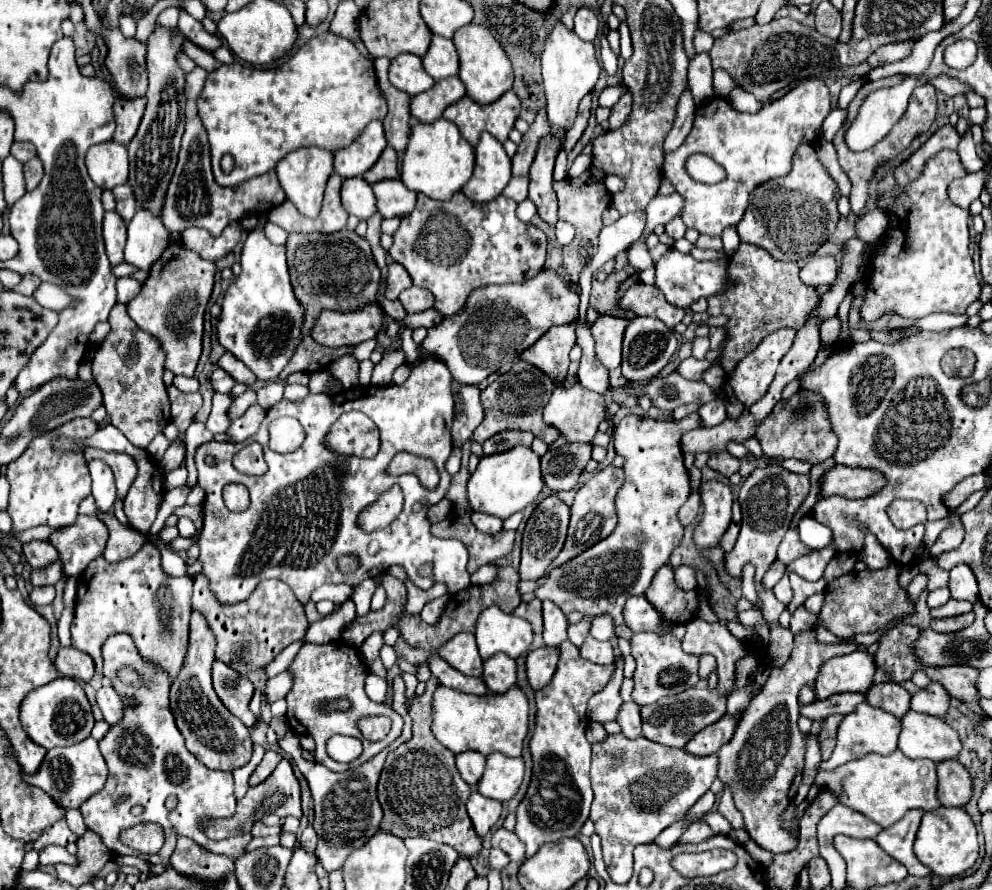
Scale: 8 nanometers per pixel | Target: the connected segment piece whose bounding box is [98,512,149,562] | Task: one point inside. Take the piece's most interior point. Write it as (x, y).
(123, 542)

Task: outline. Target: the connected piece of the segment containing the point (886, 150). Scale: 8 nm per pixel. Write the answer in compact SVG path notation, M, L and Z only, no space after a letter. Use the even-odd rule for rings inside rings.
M920 86L914 90L912 98L910 98L910 104L908 104L908 110L904 112L904 116L894 124L894 128L878 142L874 144L872 148L864 150L864 152L852 152L848 146L846 146L846 140L844 140L844 134L846 130L840 130L834 138L834 146L838 150L838 160L840 160L840 166L844 168L844 172L848 174L850 182L852 182L852 194L850 194L850 206L852 206L852 214L854 216L860 216L862 214L862 208L866 206L868 202L868 186L876 174L876 170L880 166L884 166L886 162L890 162L892 158L896 158L900 152L904 152L912 140L920 134L926 134L936 118L936 88L934 86Z

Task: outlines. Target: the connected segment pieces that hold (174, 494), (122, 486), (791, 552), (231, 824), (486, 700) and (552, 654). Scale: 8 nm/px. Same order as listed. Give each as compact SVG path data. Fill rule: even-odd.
M190 486L174 488L174 490L170 490L170 492L164 494L164 500L162 500L162 504L160 504L160 510L158 510L158 518L156 518L156 522L152 524L150 533L160 532L164 520L166 520L166 518L168 518L168 516L178 508L178 506L184 506L188 494L190 494Z
M86 448L84 458L86 458L86 462L90 462L94 458L106 460L108 466L112 466L112 472L114 472L114 478L116 478L116 494L118 494L118 498L126 496L128 488L132 486L132 482L136 478L136 462L128 454L106 452L98 450L98 448Z
M790 528L786 532L786 538L783 538L777 550L777 560L783 564L790 564L792 560L800 558L800 556L806 556L810 554L812 548L804 546L800 542L800 536L798 536L798 528Z
M286 758L276 766L276 770L272 772L272 778L264 780L256 788L250 788L246 792L246 796L242 800L238 800L238 808L236 808L234 816L222 818L222 820L212 820L206 826L206 834L212 840L220 840L220 838L230 838L230 836L236 836L236 834L244 834L244 832L250 832L252 826L258 820L262 820L266 814L276 814L280 818L286 818L286 816L302 818L302 810L300 810L300 784L298 784L298 780L296 780L296 776L292 772L292 766L290 766L290 762Z
M440 686L434 694L434 724L432 732L454 754L468 750L484 756L502 752L506 756L522 756L522 744L528 734L528 702L524 692L514 686L506 694L470 696L452 688Z
M538 648L532 650L526 658L526 670L528 670L528 680L534 690L542 690L544 686L550 684L556 664L558 664L558 648Z

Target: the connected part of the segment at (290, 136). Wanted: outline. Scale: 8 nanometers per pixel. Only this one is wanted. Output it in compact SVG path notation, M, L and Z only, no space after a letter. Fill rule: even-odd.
M324 32L312 38L290 60L272 70L248 68L240 62L232 66L220 66L208 74L198 102L198 114L208 130L214 178L222 186L234 186L248 178L262 176L268 170L274 170L278 160L282 160L288 152L298 148L316 146L328 152L346 148L364 132L372 120L384 120L386 110L386 100L378 90L374 64L364 58L350 40L332 32ZM224 154L234 158L234 168L230 174L224 174L220 168Z

